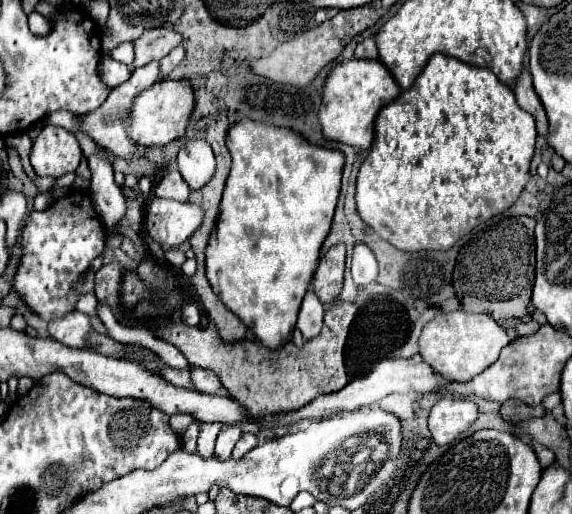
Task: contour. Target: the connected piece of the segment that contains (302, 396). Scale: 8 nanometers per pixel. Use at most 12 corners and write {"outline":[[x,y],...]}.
{"outline":[[335,300],[319,336],[275,352],[183,322],[157,334],[213,370],[253,418],[347,386],[357,304]]}

